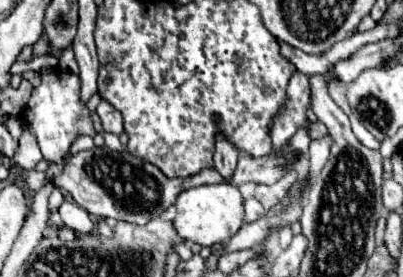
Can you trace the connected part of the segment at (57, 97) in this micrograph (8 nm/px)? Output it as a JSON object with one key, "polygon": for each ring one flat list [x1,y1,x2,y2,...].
{"polygon":[[53,71,43,73,43,81,37,89,33,89,29,105,23,111,23,117,29,125,29,129,35,133,41,153,47,161,57,163,65,157,69,147,79,135,95,137,93,121,89,115,87,105,79,99,79,75,73,75,69,71]]}

